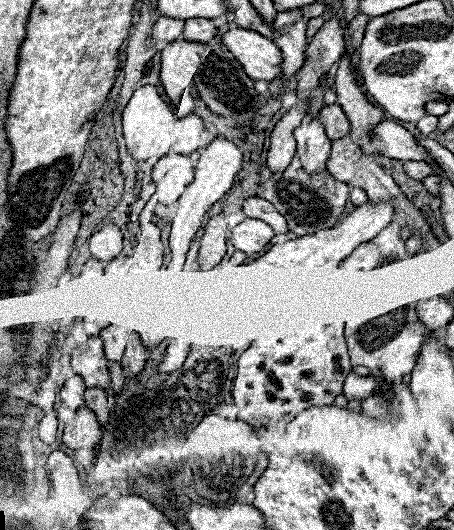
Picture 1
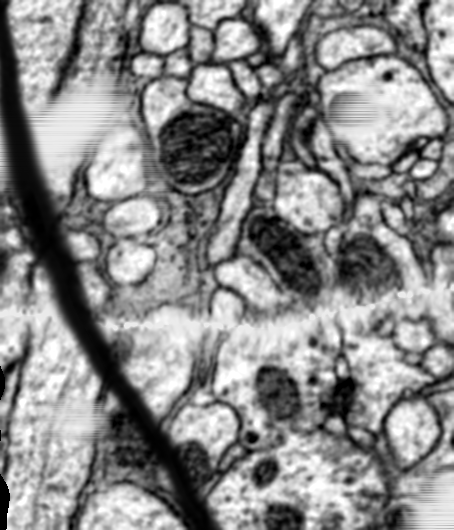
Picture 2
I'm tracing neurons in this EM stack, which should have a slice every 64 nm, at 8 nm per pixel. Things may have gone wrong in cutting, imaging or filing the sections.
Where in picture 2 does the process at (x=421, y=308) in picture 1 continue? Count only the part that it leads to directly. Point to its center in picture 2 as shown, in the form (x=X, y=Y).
(x=412, y=337)

